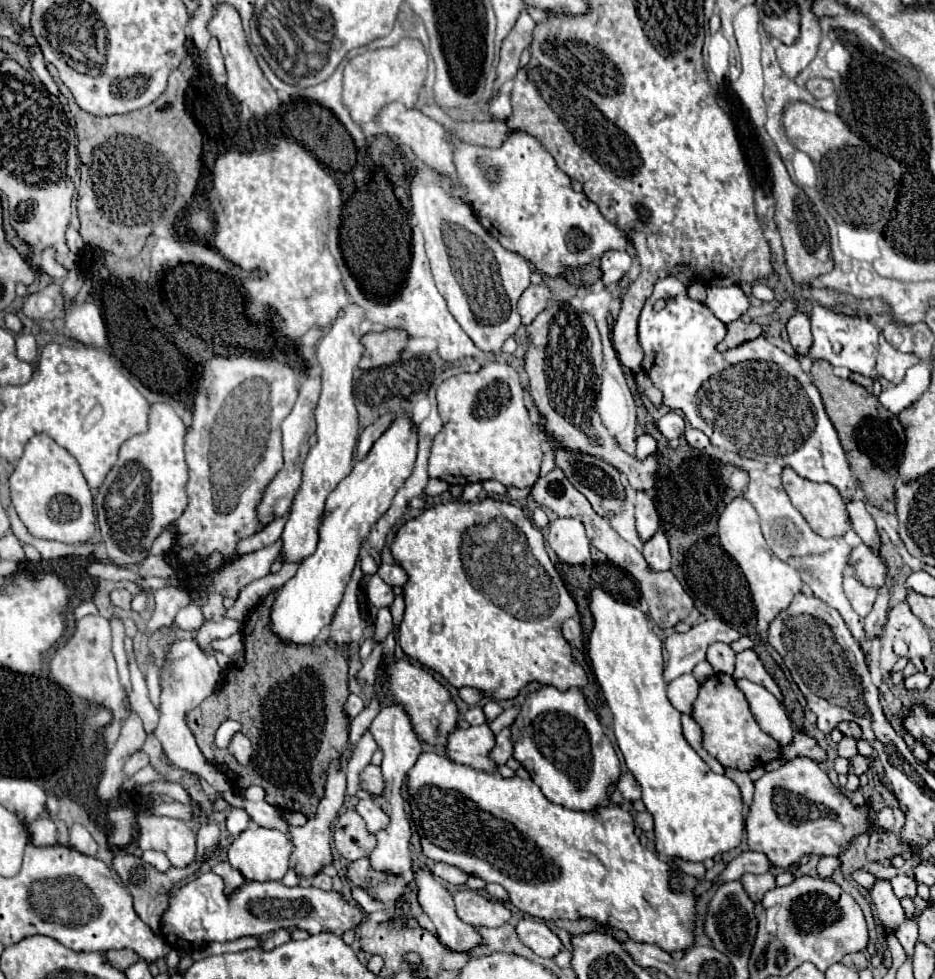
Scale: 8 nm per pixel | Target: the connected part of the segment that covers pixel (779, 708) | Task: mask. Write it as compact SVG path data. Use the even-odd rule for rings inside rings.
M749 679L737 681L737 687L745 693L751 713L755 715L759 727L771 735L781 747L791 743L794 728L785 709L783 709L783 705L763 685L757 685Z

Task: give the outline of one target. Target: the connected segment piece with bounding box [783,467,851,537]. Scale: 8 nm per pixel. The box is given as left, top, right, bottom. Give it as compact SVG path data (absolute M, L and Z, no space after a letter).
M785 467L783 469L783 487L787 495L791 497L791 503L801 511L801 515L811 525L811 529L819 533L821 537L841 537L851 529L851 519L845 509L845 499L829 483L813 483L797 475L791 467Z

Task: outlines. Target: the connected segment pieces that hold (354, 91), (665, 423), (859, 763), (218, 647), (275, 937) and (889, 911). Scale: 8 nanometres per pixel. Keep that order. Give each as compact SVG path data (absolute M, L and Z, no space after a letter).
M401 39L393 47L367 49L365 53L355 55L345 65L343 79L343 101L351 111L353 121L367 123L371 121L381 107L391 101L399 101L405 107L415 107L419 89L427 77L427 53L419 39Z
M669 411L665 413L659 421L657 421L657 429L661 431L661 435L665 439L675 439L675 437L681 437L683 431L685 431L685 421L681 415Z
M855 755L849 759L849 773L853 775L863 775L869 771L869 759L867 757L861 757L861 755Z
M235 633L235 635L227 637L227 639L213 639L209 649L219 651L219 653L223 653L227 657L233 657L235 653L243 651L243 637L241 637L241 633Z
M279 929L279 931L275 931L275 933L263 943L263 947L267 947L267 949L275 949L275 947L287 943L287 941L291 941L291 933L289 933L287 929Z
M877 879L869 893L879 921L885 925L887 933L895 933L897 927L905 921L905 913L899 903L899 897L891 889L891 883L887 879Z

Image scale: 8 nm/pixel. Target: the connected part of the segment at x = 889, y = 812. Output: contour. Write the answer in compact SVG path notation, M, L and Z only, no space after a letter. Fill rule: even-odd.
M883 807L883 809L879 811L875 823L877 823L881 829L885 829L885 831L893 831L893 829L895 829L895 813L893 813L893 809L891 809L891 807Z

